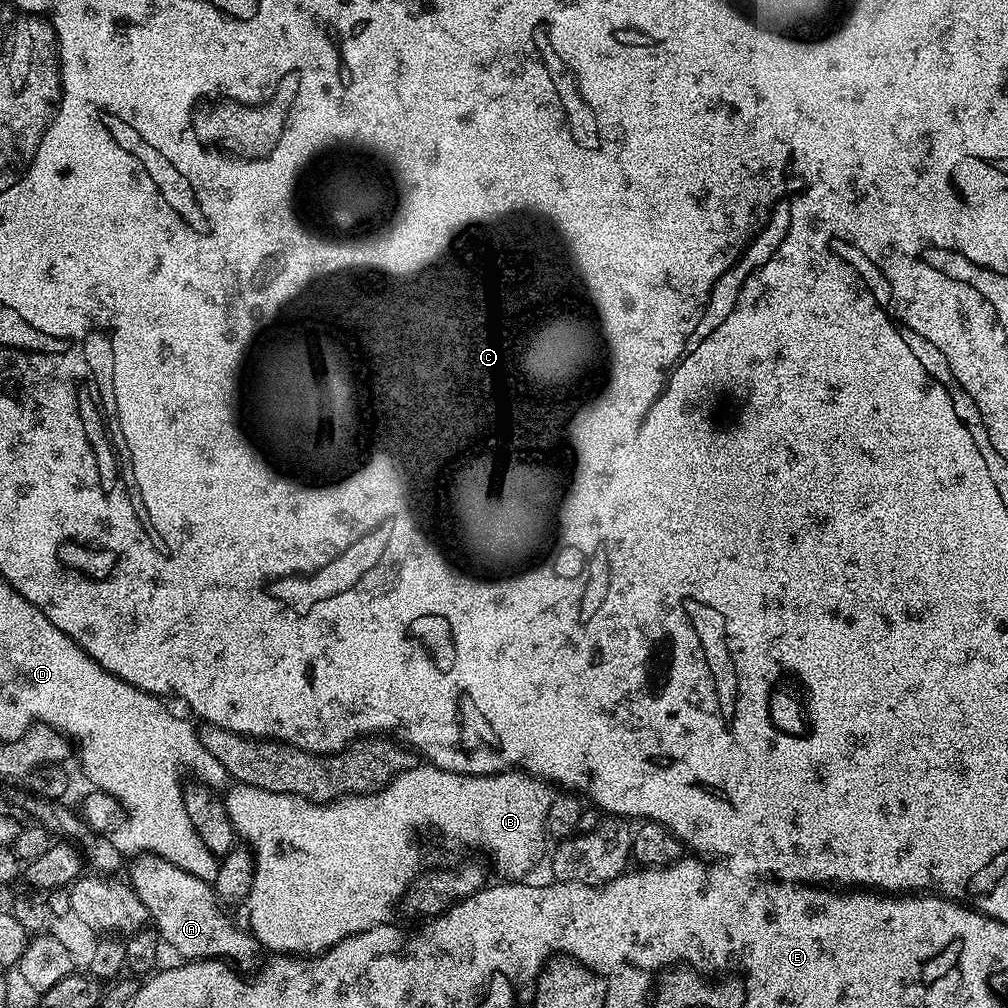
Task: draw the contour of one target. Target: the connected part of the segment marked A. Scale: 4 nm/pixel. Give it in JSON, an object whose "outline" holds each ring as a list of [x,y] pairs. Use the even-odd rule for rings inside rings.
{"outline":[[[151,854],[137,855],[137,860],[127,865],[127,879],[130,881],[131,888],[136,892],[138,898],[142,900],[142,905],[146,906],[148,919],[151,927],[155,928],[157,936],[165,945],[168,944],[180,955],[181,961],[190,960],[223,960],[235,966],[241,973],[252,974],[261,967],[260,952],[262,945],[251,931],[243,932],[232,921],[231,915],[222,907],[216,898],[216,889],[211,883],[202,878],[194,878],[186,870],[174,866],[174,862],[166,862],[161,856]]]}

